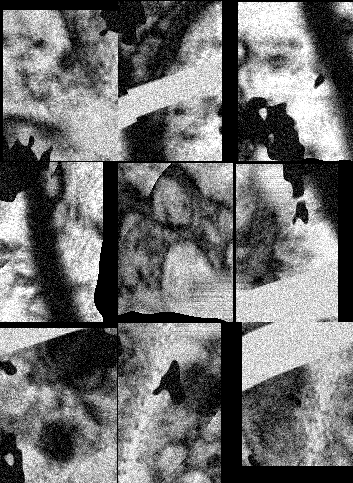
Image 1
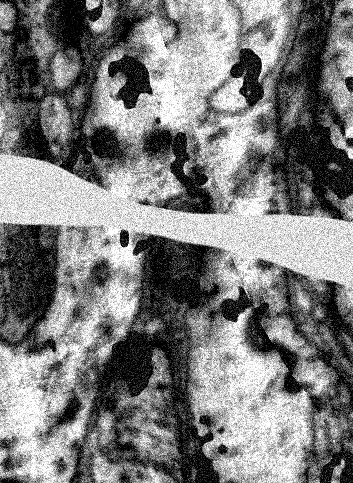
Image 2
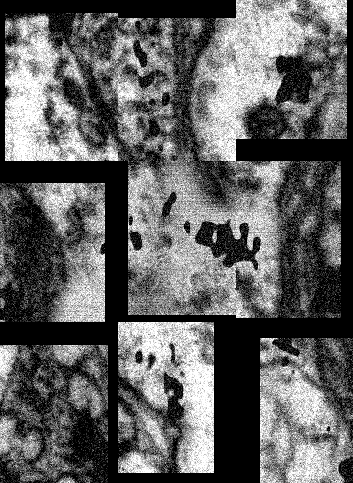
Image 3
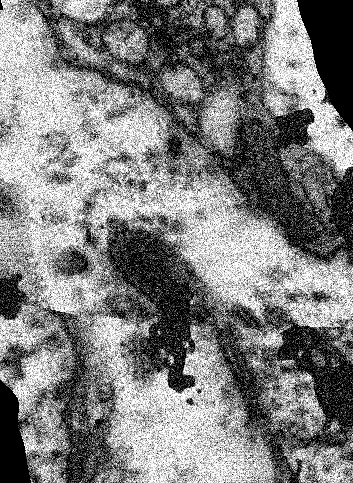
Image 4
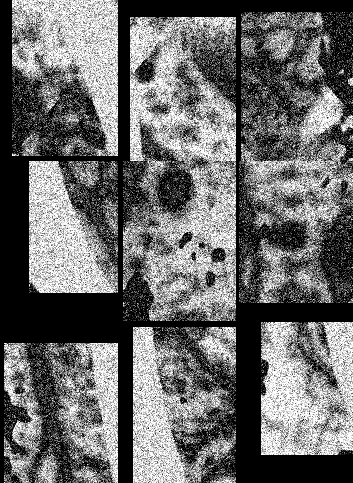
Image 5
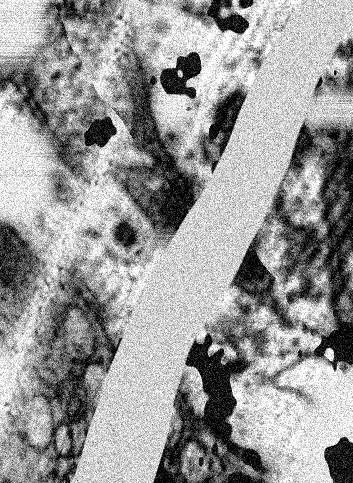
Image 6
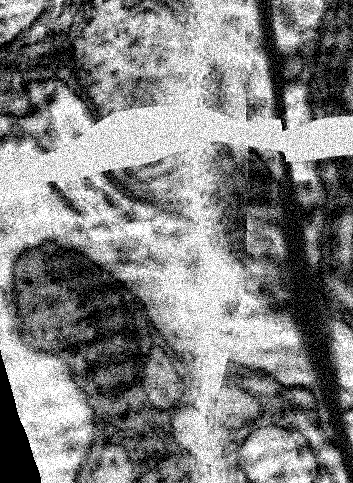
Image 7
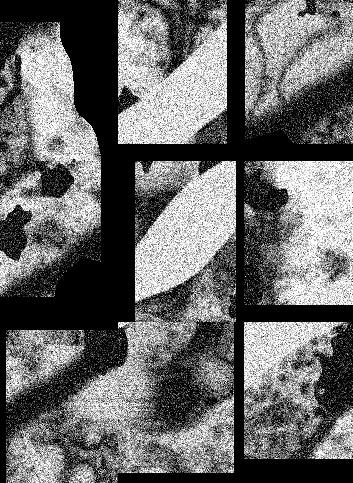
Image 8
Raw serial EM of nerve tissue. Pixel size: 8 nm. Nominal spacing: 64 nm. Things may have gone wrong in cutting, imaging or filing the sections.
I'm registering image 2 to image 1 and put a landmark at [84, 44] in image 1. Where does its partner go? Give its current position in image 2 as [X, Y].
[105, 404]

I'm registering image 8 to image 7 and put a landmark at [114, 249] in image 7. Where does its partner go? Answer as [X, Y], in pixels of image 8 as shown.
[62, 228]

